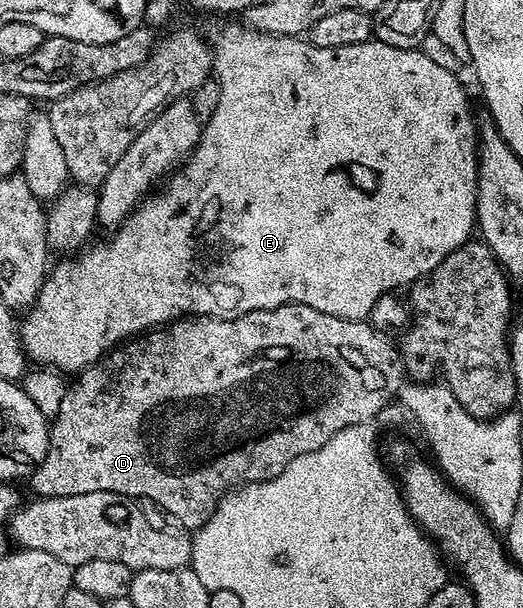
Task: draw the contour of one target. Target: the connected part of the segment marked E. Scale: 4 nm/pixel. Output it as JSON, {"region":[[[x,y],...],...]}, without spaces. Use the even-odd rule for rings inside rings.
{"region":[[[230,20],[223,30],[218,30],[212,38],[212,53],[214,64],[212,74],[220,86],[220,102],[210,119],[204,122],[202,135],[198,141],[195,150],[190,151],[189,159],[181,163],[177,172],[171,173],[169,177],[161,183],[157,192],[151,193],[138,203],[133,214],[125,219],[113,231],[114,239],[107,246],[102,246],[99,250],[91,252],[87,258],[82,258],[79,262],[62,262],[58,267],[51,269],[46,278],[42,281],[42,287],[38,293],[37,303],[25,311],[24,317],[20,322],[20,337],[22,339],[22,349],[26,351],[26,357],[31,363],[41,364],[46,368],[53,368],[58,372],[81,372],[86,367],[97,362],[103,354],[114,349],[115,346],[141,335],[143,332],[161,328],[168,322],[173,322],[187,316],[201,316],[204,318],[239,318],[253,310],[267,310],[276,308],[284,304],[304,304],[308,308],[316,308],[316,312],[328,312],[328,316],[340,316],[344,320],[356,320],[361,322],[369,319],[372,308],[376,300],[380,300],[386,294],[394,294],[398,289],[409,287],[420,278],[425,278],[431,274],[439,264],[444,261],[449,254],[456,252],[464,243],[471,241],[472,235],[476,230],[476,192],[478,191],[478,132],[479,123],[474,123],[474,114],[470,111],[470,98],[466,95],[466,90],[462,87],[462,82],[457,73],[449,71],[446,68],[440,68],[435,61],[430,60],[428,56],[422,54],[421,49],[415,48],[392,48],[392,44],[384,44],[377,40],[361,42],[360,44],[344,44],[344,48],[320,48],[314,46],[309,40],[302,36],[289,38],[283,34],[265,34],[259,30],[252,30],[249,26],[238,20]],[[89,274],[99,274],[102,277],[103,286],[89,286],[86,283],[86,277]]]}

